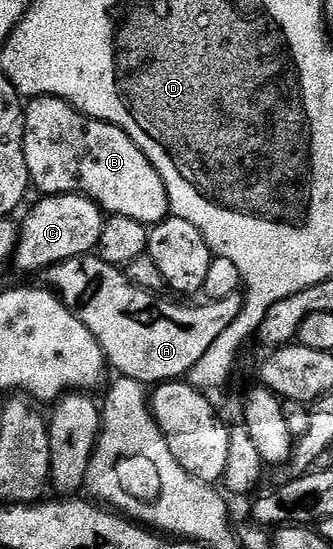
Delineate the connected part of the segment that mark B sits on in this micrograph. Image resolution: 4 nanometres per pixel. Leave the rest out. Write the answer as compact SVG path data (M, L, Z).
M32 98L26 103L23 111L23 147L25 148L25 164L29 168L29 176L31 177L31 186L39 189L40 195L48 194L83 194L87 198L92 198L98 204L100 210L107 216L129 216L129 220L137 220L141 225L148 228L154 228L163 222L171 214L171 205L169 204L169 196L165 184L161 180L161 176L157 172L157 168L153 168L153 164L145 156L145 152L141 152L141 148L137 148L135 141L131 139L127 133L121 128L117 128L108 122L102 122L96 118L91 118L87 114L82 114L76 110L74 106L70 106L65 100L60 98Z

